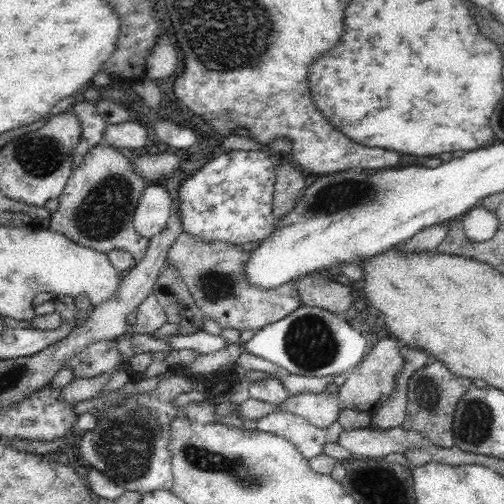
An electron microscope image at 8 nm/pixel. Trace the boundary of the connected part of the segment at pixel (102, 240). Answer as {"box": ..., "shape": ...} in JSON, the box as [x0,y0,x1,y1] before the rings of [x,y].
{"box":[49,144,150,264],"shape":[[[108,144],[96,145],[95,148],[88,150],[86,156],[77,169],[72,171],[65,187],[58,199],[58,210],[51,214],[49,218],[49,229],[61,233],[66,238],[73,240],[76,244],[86,248],[92,248],[98,252],[108,253],[112,250],[127,250],[131,252],[135,264],[142,262],[150,239],[136,234],[132,220],[139,204],[139,199],[148,183],[144,178],[133,170],[132,157],[123,150],[116,150]]]}

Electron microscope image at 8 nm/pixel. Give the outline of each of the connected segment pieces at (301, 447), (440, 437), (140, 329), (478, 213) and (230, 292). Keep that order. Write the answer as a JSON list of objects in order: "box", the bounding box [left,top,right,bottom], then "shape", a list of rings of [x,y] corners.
[{"box":[256,410,344,461],"shape":[[[278,410],[259,418],[256,428],[260,432],[272,433],[290,441],[309,461],[322,453],[323,444],[337,442],[337,438],[344,431],[337,419],[328,428],[318,428],[302,416]]]},{"box":[401,360,472,448],"shape":[[[436,360],[431,365],[416,370],[407,384],[406,418],[401,424],[404,430],[420,433],[429,442],[442,448],[455,446],[452,422],[458,400],[472,387],[472,379],[456,376],[449,368]]]},{"box":[126,290,167,334],"shape":[[[153,290],[148,293],[146,298],[143,298],[135,311],[136,322],[127,327],[126,334],[148,334],[148,332],[158,330],[164,322],[167,322],[164,309],[158,302]]]},{"box":[460,205,499,242],"shape":[[[480,205],[464,213],[460,219],[463,232],[472,242],[484,242],[492,238],[499,225],[498,217]]]},{"box":[167,231,300,333],"shape":[[[183,231],[169,246],[167,264],[171,264],[184,279],[194,302],[203,316],[210,317],[221,329],[236,328],[254,333],[263,326],[278,322],[300,306],[298,281],[291,280],[278,288],[262,291],[243,282],[242,264],[246,250],[241,245],[216,242],[198,242]]]}]

